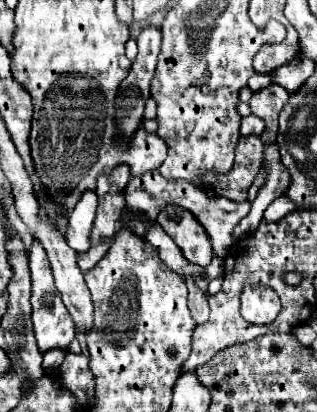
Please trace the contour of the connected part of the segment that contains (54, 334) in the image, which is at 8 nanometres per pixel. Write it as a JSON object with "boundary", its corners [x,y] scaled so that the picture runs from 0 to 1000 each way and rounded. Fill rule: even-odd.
{"boundary":[[[104,583],[104,597],[91,607],[91,655],[98,655],[98,689],[104,689],[104,699],[98,699],[98,743],[104,743],[98,777],[104,777],[104,806],[110,806],[123,854],[142,859],[174,845],[205,845],[237,820],[237,786],[230,786],[199,728],[186,728],[186,709],[167,684],[167,660],[161,660],[148,617],[136,612],[136,597],[123,592],[123,583]]]}

